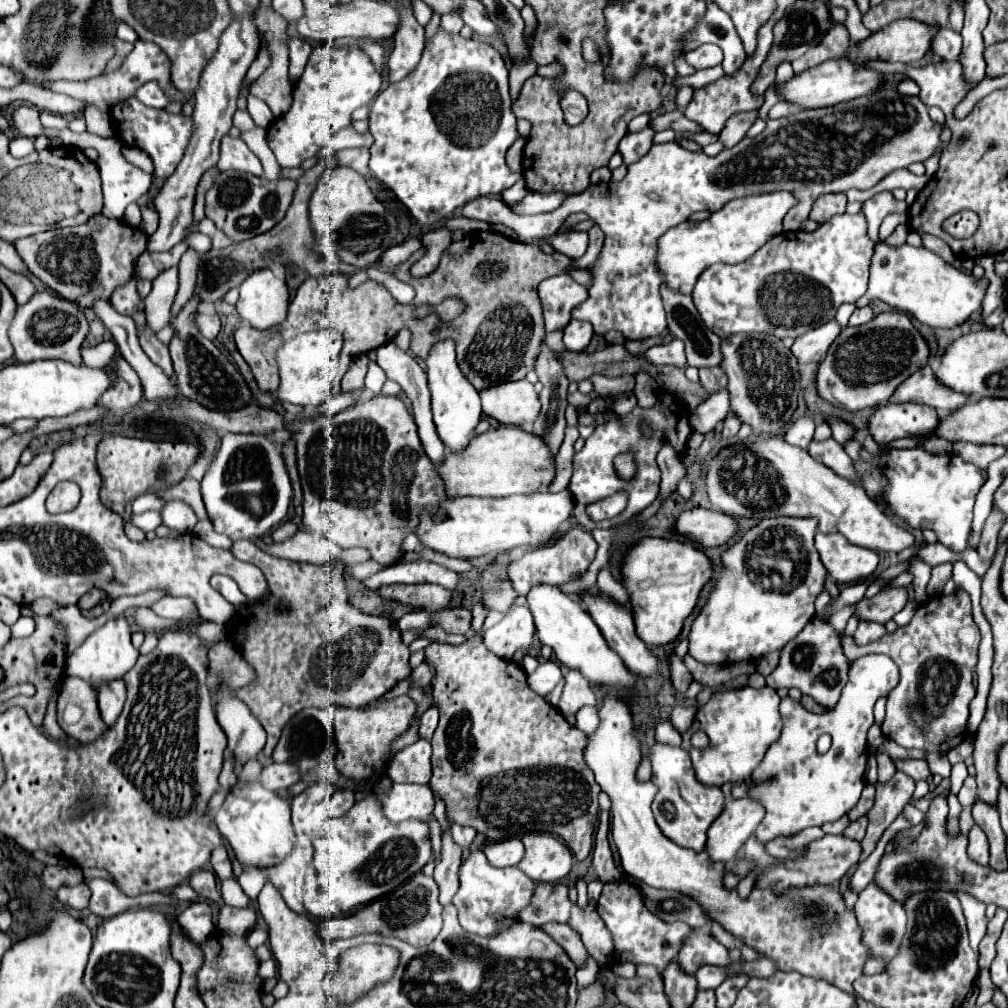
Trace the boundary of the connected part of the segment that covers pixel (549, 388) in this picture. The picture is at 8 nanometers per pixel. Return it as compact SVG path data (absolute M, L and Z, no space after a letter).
M545 344L541 356L537 356L535 372L543 386L541 390L541 412L533 422L533 434L541 436L553 456L559 452L559 446L565 436L565 408L567 408L567 386L569 380L563 372L557 354L551 352Z

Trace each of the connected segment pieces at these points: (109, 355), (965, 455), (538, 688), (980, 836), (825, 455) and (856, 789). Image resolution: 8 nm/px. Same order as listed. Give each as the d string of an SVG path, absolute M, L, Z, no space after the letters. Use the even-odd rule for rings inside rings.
M101 342L93 348L83 350L83 362L89 368L103 368L103 366L113 362L115 354L117 354L117 346L113 342Z
M957 442L953 444L953 454L961 456L969 464L977 464L977 468L985 468L985 462L993 462L1005 454L1005 446Z
M551 660L539 664L537 670L531 676L527 676L531 690L537 692L539 696L549 694L557 686L559 680L561 680L561 668L557 662L551 662Z
M973 828L971 830L967 852L979 864L987 864L989 862L989 842L987 842L985 832L981 832L981 828Z
M827 438L823 442L817 442L817 440L811 440L809 444L809 454L825 464L827 468L831 468L833 472L837 472L839 476L847 478L847 480L857 480L855 478L855 472L853 472L853 464L851 464L851 458L845 454L845 450L841 448L841 444L837 444L833 438Z
M867 654L857 658L849 670L849 682L841 692L837 706L827 714L813 714L805 710L797 700L783 698L781 700L781 716L783 716L783 732L777 742L771 744L763 762L757 766L757 772L747 780L747 796L757 800L765 808L765 818L755 830L755 836L761 844L777 836L793 836L809 826L823 826L825 822L833 822L845 816L861 798L861 790L865 786L865 764L867 764L867 732L873 726L873 706L879 698L885 698L899 684L899 668L885 654ZM821 734L829 734L833 738L833 746L827 754L819 754L815 744Z

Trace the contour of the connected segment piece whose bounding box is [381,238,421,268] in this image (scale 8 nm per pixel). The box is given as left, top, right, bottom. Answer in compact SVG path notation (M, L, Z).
M409 238L409 240L405 240L405 242L397 244L397 246L391 246L391 248L385 252L385 256L381 258L381 264L393 268L393 266L405 262L405 260L407 260L413 252L417 252L419 248L421 248L421 240L419 240L419 238Z

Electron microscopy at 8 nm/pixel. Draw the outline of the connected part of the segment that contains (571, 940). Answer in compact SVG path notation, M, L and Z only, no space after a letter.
M559 922L543 924L541 930L547 932L547 934L569 954L569 958L571 958L577 966L583 964L583 960L585 960L585 956L587 956L587 950L585 950L585 946L583 946L581 936L579 936L577 930L569 928L567 924L559 924Z

